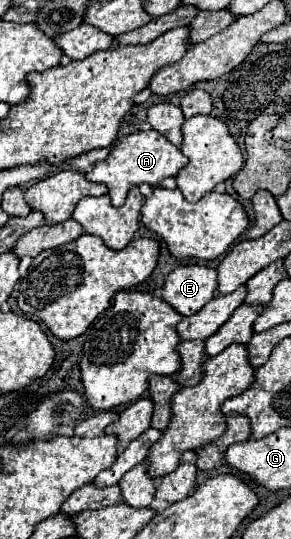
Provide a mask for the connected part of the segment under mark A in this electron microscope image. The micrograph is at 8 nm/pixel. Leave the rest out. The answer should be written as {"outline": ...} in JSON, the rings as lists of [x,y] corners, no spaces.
{"outline":[[[151,129],[151,131],[139,131],[139,133],[131,133],[127,137],[119,137],[111,147],[109,157],[101,163],[95,163],[93,169],[89,173],[85,173],[85,179],[107,185],[107,189],[109,189],[107,195],[111,197],[111,205],[121,207],[125,203],[127,191],[131,187],[141,185],[141,183],[157,185],[165,177],[175,177],[179,173],[179,169],[185,165],[187,165],[187,157],[175,145],[171,145],[161,133]]]}

